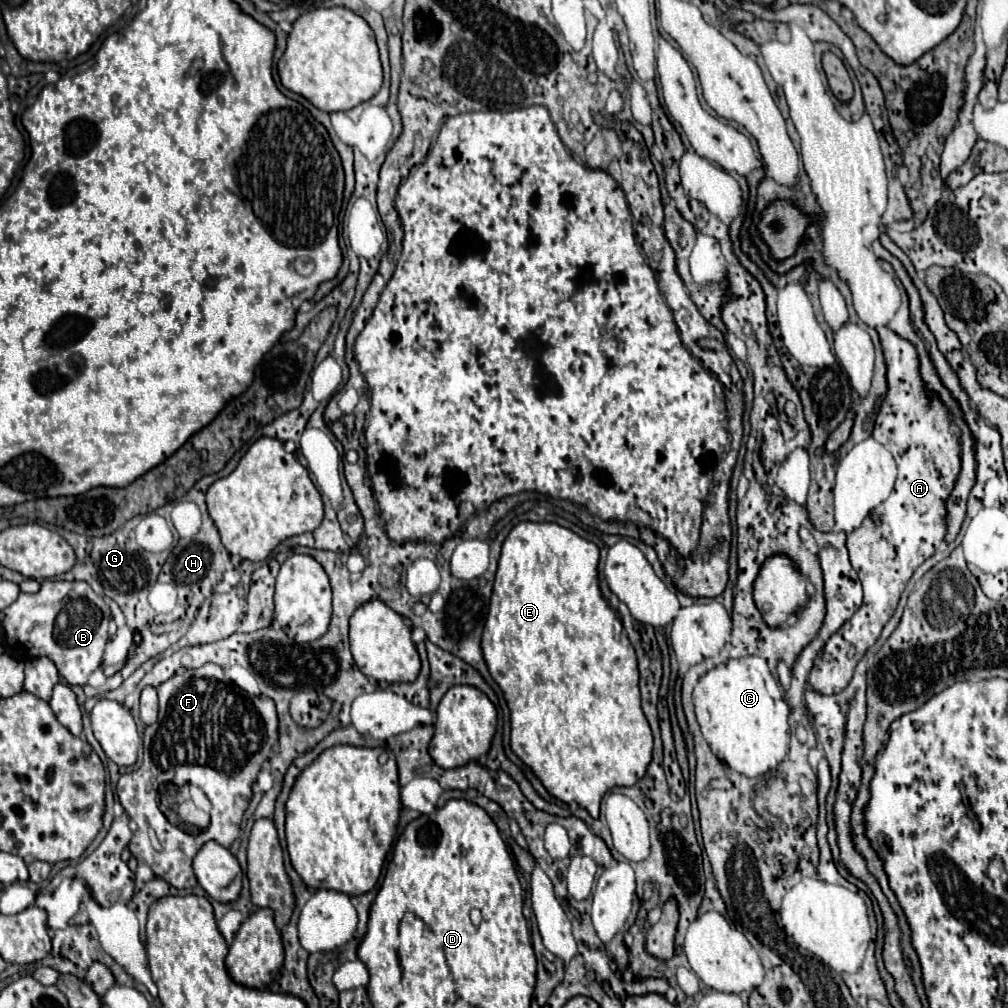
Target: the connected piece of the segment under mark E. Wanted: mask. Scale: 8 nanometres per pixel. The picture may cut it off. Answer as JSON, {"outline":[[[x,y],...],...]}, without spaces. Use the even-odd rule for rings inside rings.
{"outline":[[[521,522],[517,524],[509,536],[503,542],[493,594],[491,594],[491,606],[489,616],[483,628],[481,638],[481,650],[483,658],[487,662],[487,668],[491,672],[491,678],[499,684],[505,702],[509,706],[511,716],[511,750],[517,758],[527,764],[533,774],[541,780],[541,784],[547,788],[547,792],[561,802],[577,802],[581,808],[585,808],[593,818],[599,818],[599,804],[601,798],[615,786],[633,786],[637,780],[641,780],[647,772],[647,766],[653,760],[653,736],[651,728],[641,712],[641,694],[639,694],[639,670],[637,670],[637,656],[635,650],[627,638],[627,632],[623,630],[621,620],[611,610],[611,606],[605,602],[599,590],[597,582],[597,562],[599,562],[599,548],[593,542],[587,542],[585,538],[577,536],[569,528],[563,528],[555,522]]]}

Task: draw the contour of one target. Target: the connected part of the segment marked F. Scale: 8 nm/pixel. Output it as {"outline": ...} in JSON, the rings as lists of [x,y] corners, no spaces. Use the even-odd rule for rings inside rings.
{"outline":[[[203,664],[197,670],[187,670],[181,674],[175,674],[171,680],[163,682],[157,688],[159,694],[159,718],[155,724],[147,726],[143,732],[143,766],[135,772],[127,772],[119,778],[117,784],[117,796],[121,800],[121,806],[129,814],[129,818],[137,824],[135,836],[129,844],[129,850],[133,856],[137,856],[139,862],[147,864],[153,874],[165,882],[169,882],[175,888],[193,888],[197,886],[197,878],[193,874],[191,862],[197,850],[209,842],[215,840],[223,848],[229,848],[231,842],[239,836],[243,814],[251,800],[251,786],[263,766],[263,758],[267,760],[271,754],[273,744],[277,742],[277,716],[275,716],[275,704],[273,700],[261,696],[251,698],[241,688],[237,688],[231,680],[225,678],[223,668],[217,664]],[[159,784],[199,784],[203,792],[207,792],[207,798],[211,800],[211,824],[199,832],[189,834],[181,828],[175,828],[163,812],[159,812],[159,804],[155,804],[155,792],[159,792]]]}

